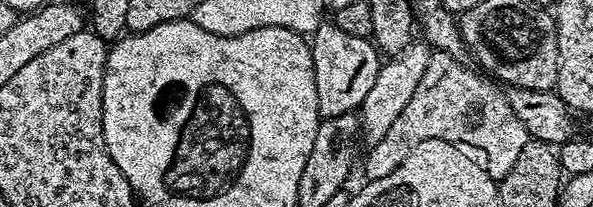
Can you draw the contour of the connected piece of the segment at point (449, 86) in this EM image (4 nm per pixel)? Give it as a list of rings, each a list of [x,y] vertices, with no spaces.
[[[433,52],[418,87],[414,87],[414,96],[410,98],[410,103],[406,103],[402,115],[394,119],[394,127],[390,127],[390,131],[382,135],[377,145],[367,150],[368,158],[364,161],[363,175],[367,180],[373,181],[382,179],[382,175],[390,175],[390,171],[394,171],[394,167],[398,167],[398,163],[402,163],[402,159],[406,159],[406,155],[410,155],[410,151],[418,147],[418,143],[426,143],[426,139],[442,139],[458,147],[458,151],[462,151],[466,159],[478,163],[478,167],[482,167],[482,171],[486,171],[494,179],[508,174],[510,167],[514,167],[514,162],[518,160],[522,147],[526,147],[530,139],[528,132],[522,119],[518,119],[518,115],[514,113],[514,107],[510,107],[507,96],[503,92],[499,93],[495,89],[497,86],[487,76],[481,75],[475,68],[467,69],[468,67],[465,62],[456,61],[450,55]]]

